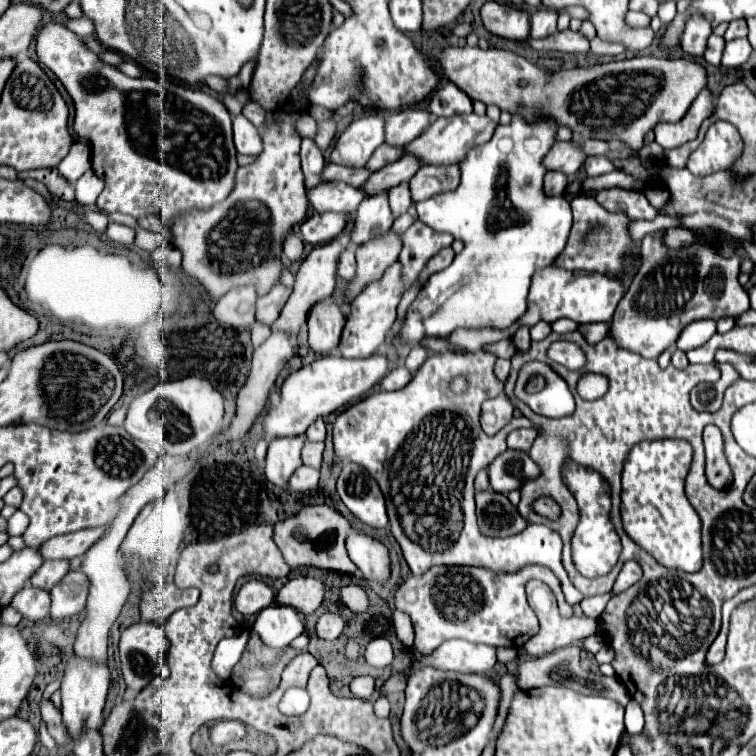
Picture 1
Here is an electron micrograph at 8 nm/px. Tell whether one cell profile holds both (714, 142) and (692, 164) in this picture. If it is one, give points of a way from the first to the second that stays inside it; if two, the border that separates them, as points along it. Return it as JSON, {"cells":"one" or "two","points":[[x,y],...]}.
{"cells":"one","points":[[703,161]]}

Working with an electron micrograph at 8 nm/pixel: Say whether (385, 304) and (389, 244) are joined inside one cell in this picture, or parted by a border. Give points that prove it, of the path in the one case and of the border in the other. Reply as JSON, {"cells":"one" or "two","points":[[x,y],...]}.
{"cells":"two","points":[[351,303],[369,284],[380,280],[380,277],[383,277],[387,268],[390,268],[397,261]]}

